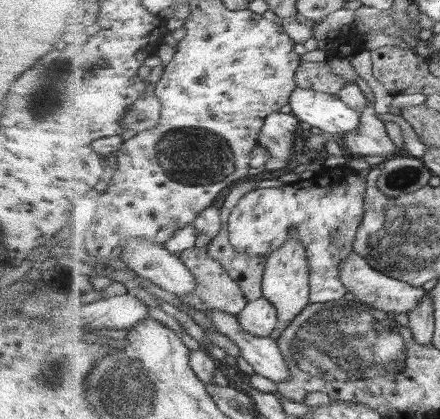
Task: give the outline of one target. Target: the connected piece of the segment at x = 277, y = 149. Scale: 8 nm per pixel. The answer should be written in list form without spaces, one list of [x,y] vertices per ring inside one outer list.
[[[276,112],[271,113],[264,123],[258,139],[259,145],[267,147],[276,159],[292,158],[295,155],[294,139],[301,131],[301,120],[291,112]]]

